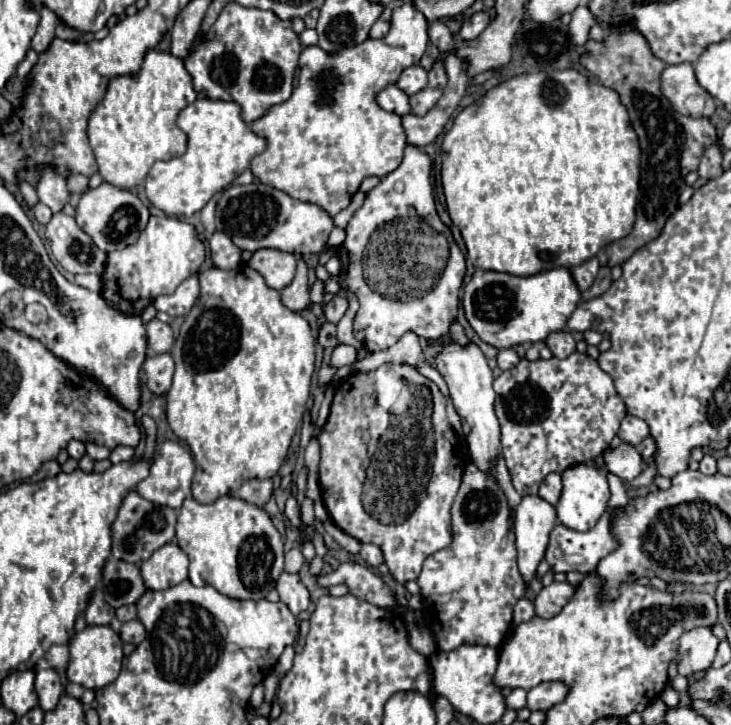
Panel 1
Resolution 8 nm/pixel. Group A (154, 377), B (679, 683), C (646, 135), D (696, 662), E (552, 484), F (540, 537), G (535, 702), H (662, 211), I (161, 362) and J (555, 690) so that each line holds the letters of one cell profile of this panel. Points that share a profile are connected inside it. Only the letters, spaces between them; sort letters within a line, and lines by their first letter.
A I
B
C H
D
E
F
G J

